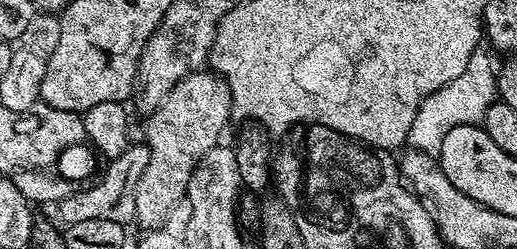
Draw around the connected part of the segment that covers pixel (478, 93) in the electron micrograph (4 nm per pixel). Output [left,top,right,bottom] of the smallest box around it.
[408,50,496,157]

